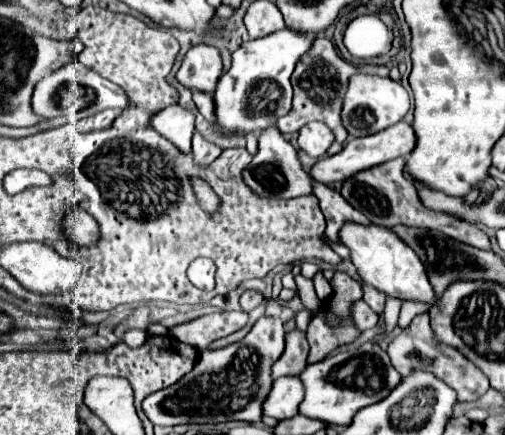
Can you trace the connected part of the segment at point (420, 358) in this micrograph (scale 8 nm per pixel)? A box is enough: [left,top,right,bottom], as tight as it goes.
[387,314,489,402]

